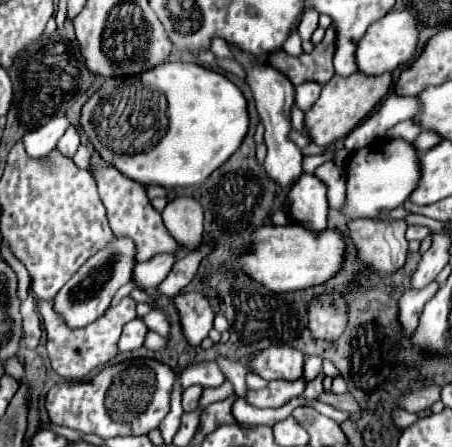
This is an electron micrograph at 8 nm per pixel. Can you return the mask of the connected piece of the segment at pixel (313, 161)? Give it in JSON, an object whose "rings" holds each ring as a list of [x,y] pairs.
{"rings":[[[327,153],[327,155],[305,155],[303,157],[303,171],[305,173],[313,173],[319,165],[331,161],[333,155],[331,153]]]}

